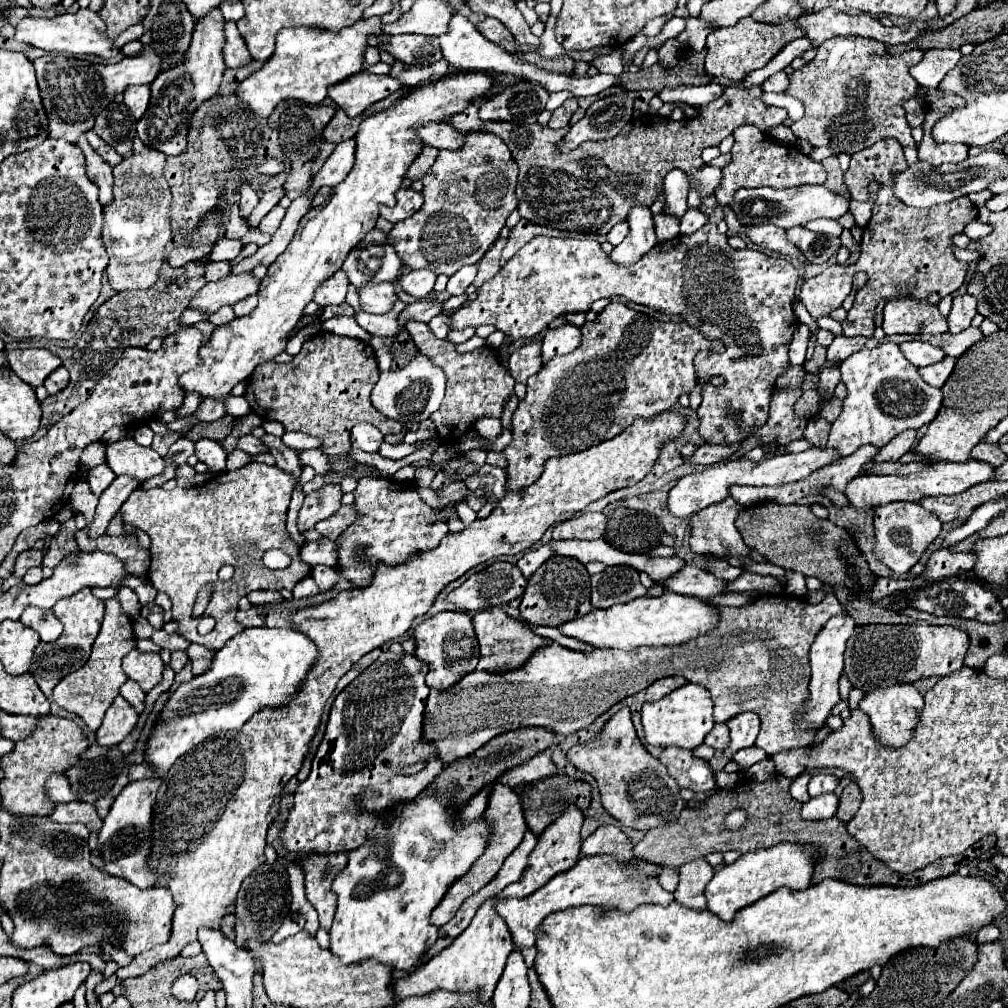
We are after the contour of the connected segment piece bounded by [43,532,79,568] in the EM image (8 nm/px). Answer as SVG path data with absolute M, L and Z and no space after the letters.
M63 532L51 540L49 550L47 550L45 558L43 558L43 564L45 564L45 566L55 568L55 566L59 564L59 560L61 560L65 554L69 554L69 552L77 552L77 550L79 550L79 546L73 542L73 538L71 538L71 540L69 540L69 538L70 536Z

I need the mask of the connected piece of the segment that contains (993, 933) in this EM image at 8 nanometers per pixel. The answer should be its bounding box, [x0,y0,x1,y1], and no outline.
[977,926,999,944]

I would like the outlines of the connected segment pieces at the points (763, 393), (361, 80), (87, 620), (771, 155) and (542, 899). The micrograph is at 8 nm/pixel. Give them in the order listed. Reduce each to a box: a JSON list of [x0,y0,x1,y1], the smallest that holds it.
[[449,222,799,446],[329,70,403,118],[29,588,103,678],[715,126,827,206],[495,856,673,948]]

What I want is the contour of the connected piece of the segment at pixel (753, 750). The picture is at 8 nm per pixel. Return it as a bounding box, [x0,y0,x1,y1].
[733,746,767,770]

